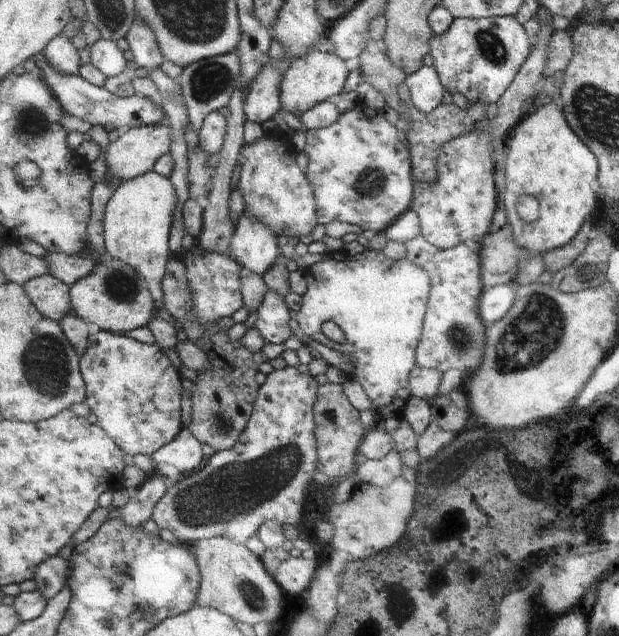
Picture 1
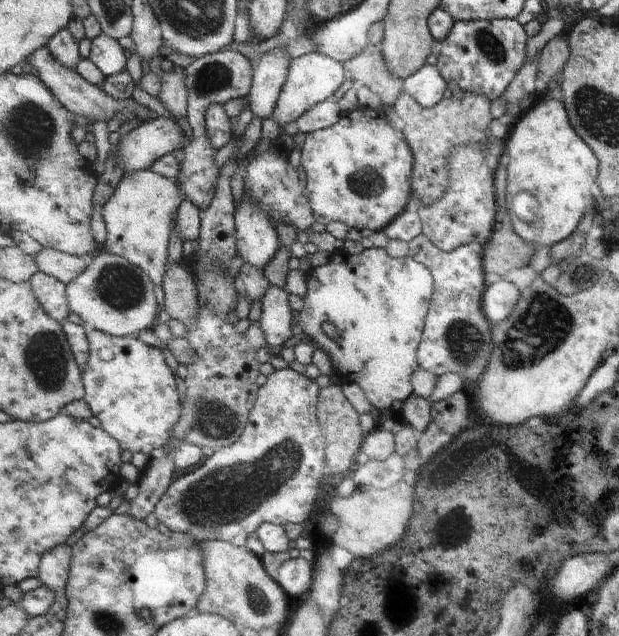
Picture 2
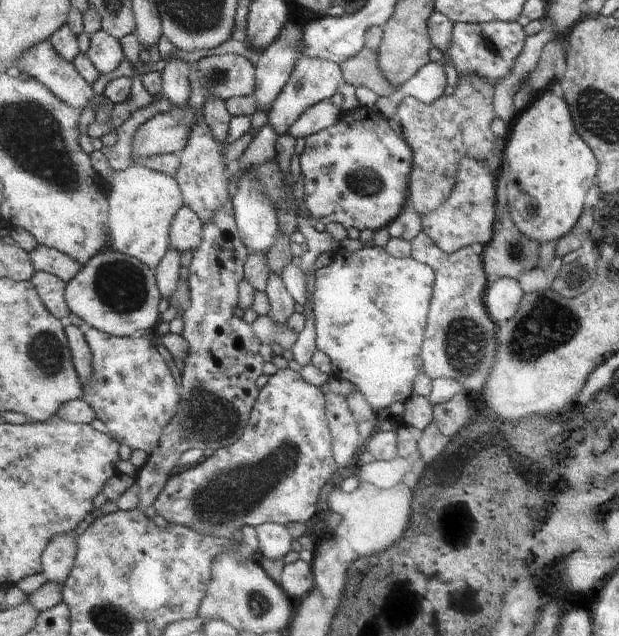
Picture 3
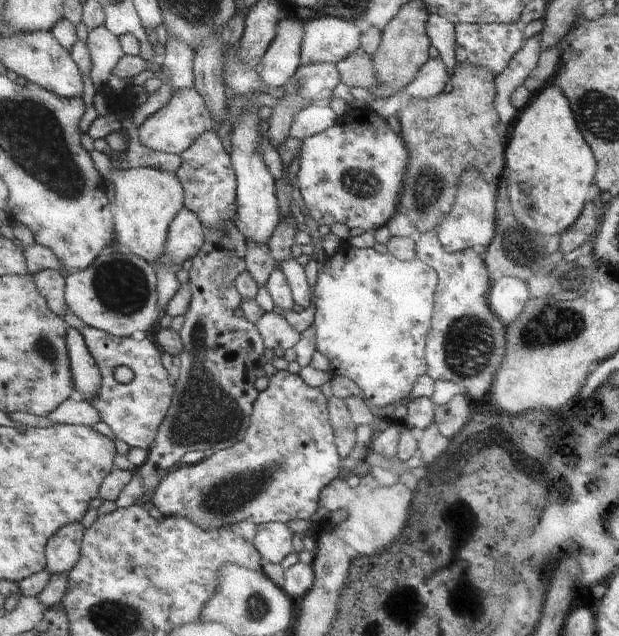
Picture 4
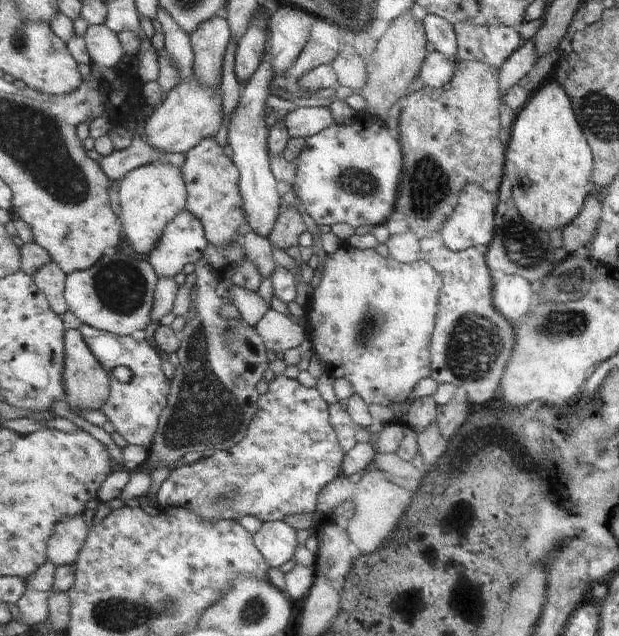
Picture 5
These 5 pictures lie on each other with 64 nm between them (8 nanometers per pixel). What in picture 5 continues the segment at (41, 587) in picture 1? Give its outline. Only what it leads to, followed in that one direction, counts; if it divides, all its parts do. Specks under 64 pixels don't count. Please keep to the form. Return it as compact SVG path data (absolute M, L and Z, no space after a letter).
M82 514L67 516L61 522L57 522L53 534L49 537L48 561L56 568L76 564L90 527L91 525L85 524Z

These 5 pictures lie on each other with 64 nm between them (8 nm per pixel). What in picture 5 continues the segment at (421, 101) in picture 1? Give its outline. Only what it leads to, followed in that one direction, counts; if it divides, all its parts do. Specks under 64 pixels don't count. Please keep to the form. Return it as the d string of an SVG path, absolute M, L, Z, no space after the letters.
M437 50L429 53L425 58L423 68L421 68L420 88L431 88L431 90L443 88L447 82L452 82L452 78L455 76L455 68L457 68L457 61L449 60L447 56L443 56Z

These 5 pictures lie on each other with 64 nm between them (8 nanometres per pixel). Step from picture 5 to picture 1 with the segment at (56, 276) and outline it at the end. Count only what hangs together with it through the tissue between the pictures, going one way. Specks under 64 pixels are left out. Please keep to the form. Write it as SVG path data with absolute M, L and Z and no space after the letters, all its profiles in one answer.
M52 274L31 279L23 285L39 310L54 321L61 322L72 313L70 286Z

